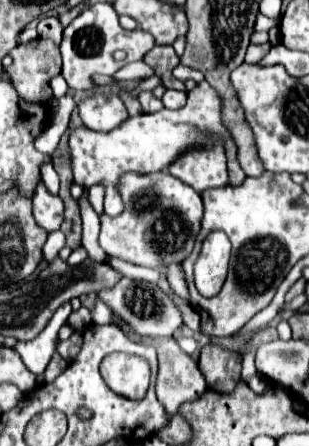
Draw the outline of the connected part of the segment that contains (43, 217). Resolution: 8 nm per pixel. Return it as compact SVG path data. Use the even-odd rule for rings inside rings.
M40 183L36 197L32 199L32 215L38 227L42 227L46 233L52 233L56 229L60 229L62 223L62 213L64 213L64 205L60 205L58 197L52 197L44 183Z

